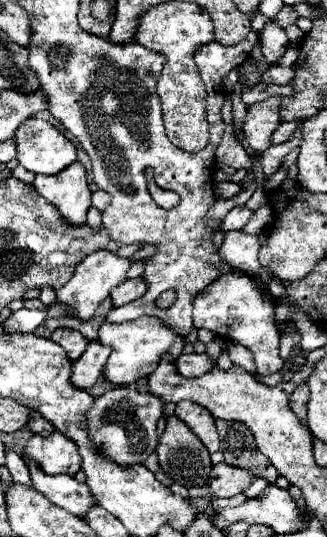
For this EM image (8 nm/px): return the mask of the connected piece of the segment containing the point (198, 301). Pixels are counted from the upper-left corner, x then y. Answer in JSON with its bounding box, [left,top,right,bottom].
[193,272,283,374]

